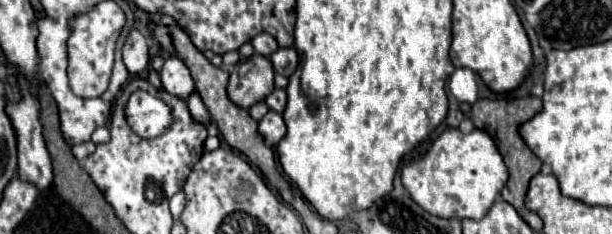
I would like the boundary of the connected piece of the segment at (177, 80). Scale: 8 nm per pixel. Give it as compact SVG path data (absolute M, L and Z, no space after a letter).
M178 57L166 59L160 77L164 89L184 101L194 93L194 81L190 77L190 71L186 69L186 65L182 65L182 61L178 61Z

